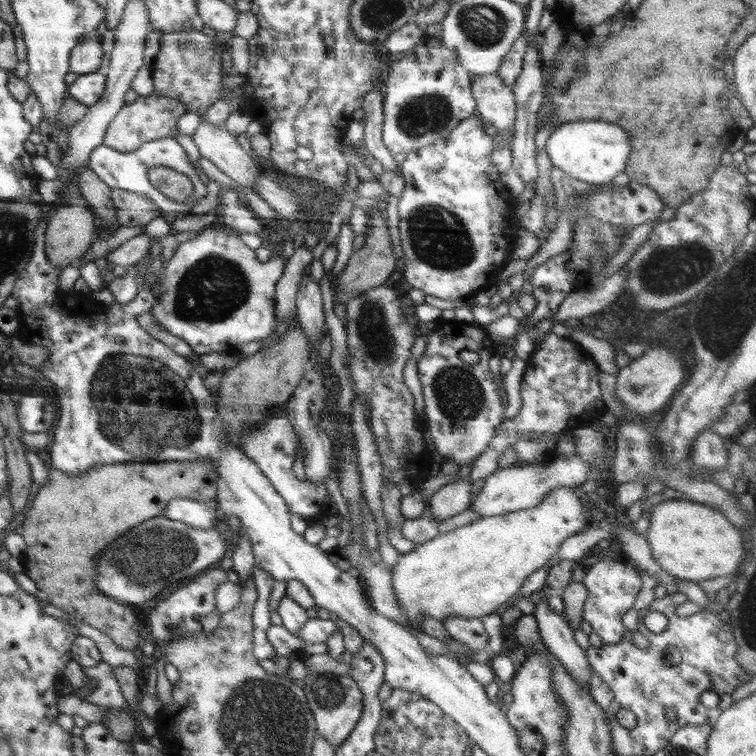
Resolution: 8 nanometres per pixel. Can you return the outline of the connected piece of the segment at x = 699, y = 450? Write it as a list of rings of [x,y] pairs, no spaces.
[[[705,430],[696,436],[690,457],[696,466],[719,469],[726,467],[728,451],[724,448],[724,439],[711,430]]]

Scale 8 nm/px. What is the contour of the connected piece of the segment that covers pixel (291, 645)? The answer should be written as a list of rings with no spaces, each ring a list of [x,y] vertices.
[[[270,625],[267,631],[267,640],[272,644],[275,652],[284,657],[294,651],[305,650],[310,655],[314,655],[326,654],[329,650],[327,644],[308,644],[308,642],[296,638],[288,629],[281,625]]]

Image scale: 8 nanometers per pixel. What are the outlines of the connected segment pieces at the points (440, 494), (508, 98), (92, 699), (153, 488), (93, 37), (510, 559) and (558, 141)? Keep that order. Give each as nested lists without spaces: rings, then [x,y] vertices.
[[[470,476],[442,486],[426,503],[427,512],[438,524],[461,514],[470,506]]]
[[[496,73],[475,76],[471,82],[473,100],[476,101],[477,111],[484,123],[492,124],[498,130],[513,131],[515,121],[515,97],[510,87],[505,85]]]
[[[104,662],[82,666],[82,671],[89,678],[94,678],[97,681],[97,685],[85,694],[82,701],[106,708],[127,708],[127,702],[120,691],[118,680],[112,673],[113,667]]]
[[[168,459],[146,462],[126,462],[94,465],[94,468],[70,476],[52,466],[46,483],[39,489],[34,498],[34,504],[26,515],[18,522],[18,532],[23,538],[26,548],[20,561],[24,567],[23,573],[30,576],[38,590],[47,594],[47,602],[61,608],[75,618],[89,624],[106,634],[120,648],[135,651],[141,637],[138,620],[132,614],[128,604],[120,603],[114,598],[108,598],[94,584],[94,556],[106,548],[116,536],[124,535],[132,526],[160,516],[173,498],[191,498],[202,502],[214,500],[216,497],[218,472],[216,466],[207,459],[185,460]]]
[[[97,31],[90,32],[85,36],[83,42],[72,50],[69,70],[75,72],[77,76],[98,71],[103,56],[102,37]]]
[[[560,486],[551,491],[535,508],[479,519],[452,532],[436,536],[433,540],[418,545],[409,554],[400,556],[396,560],[397,564],[389,569],[394,598],[396,604],[402,608],[404,623],[399,626],[417,638],[423,633],[420,624],[422,616],[430,616],[442,622],[448,616],[483,618],[492,614],[500,605],[504,606],[511,596],[519,592],[524,581],[532,573],[544,567],[566,538],[586,527],[582,504],[573,490],[574,488],[568,486]]]
[[[580,120],[556,127],[546,141],[546,153],[553,167],[560,168],[573,180],[588,184],[605,184],[625,172],[631,152],[629,134],[617,124],[604,120]]]

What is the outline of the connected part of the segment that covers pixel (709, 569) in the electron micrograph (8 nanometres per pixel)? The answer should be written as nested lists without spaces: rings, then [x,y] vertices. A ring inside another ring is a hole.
[[[684,498],[662,501],[650,510],[650,528],[646,532],[652,559],[670,577],[699,583],[701,581],[734,575],[746,558],[745,538],[741,528],[734,525],[715,508]]]

